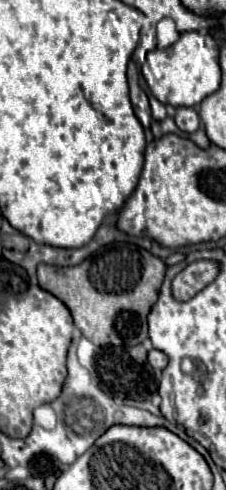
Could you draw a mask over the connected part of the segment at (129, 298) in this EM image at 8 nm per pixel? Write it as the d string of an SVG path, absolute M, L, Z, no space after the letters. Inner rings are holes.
M124 235L124 241L118 239L114 243L104 245L102 253L92 253L86 261L82 261L80 265L74 265L74 267L54 267L54 265L40 263L38 265L38 283L44 291L58 297L70 309L74 325L94 345L98 345L98 347L104 347L104 345L134 347L138 343L144 343L144 339L148 339L146 315L158 299L158 289L162 285L164 273L166 273L164 261L156 259L150 251L138 247L132 239L128 239Z

